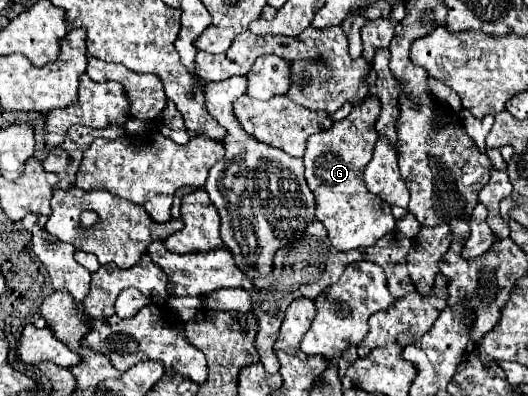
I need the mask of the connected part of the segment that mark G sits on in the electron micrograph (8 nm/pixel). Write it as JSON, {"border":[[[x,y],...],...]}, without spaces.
{"border":[[[367,95],[363,99],[363,103],[355,105],[353,111],[345,119],[333,123],[333,127],[329,131],[321,131],[317,135],[311,135],[307,141],[307,151],[305,151],[303,161],[305,161],[307,185],[317,199],[317,215],[315,217],[325,225],[333,247],[339,251],[351,251],[357,247],[375,245],[385,233],[395,229],[395,217],[391,213],[391,207],[385,201],[377,199],[373,193],[369,193],[363,183],[363,169],[371,161],[373,147],[379,137],[377,131],[373,131],[379,113],[381,113],[381,101],[375,95]]]}

